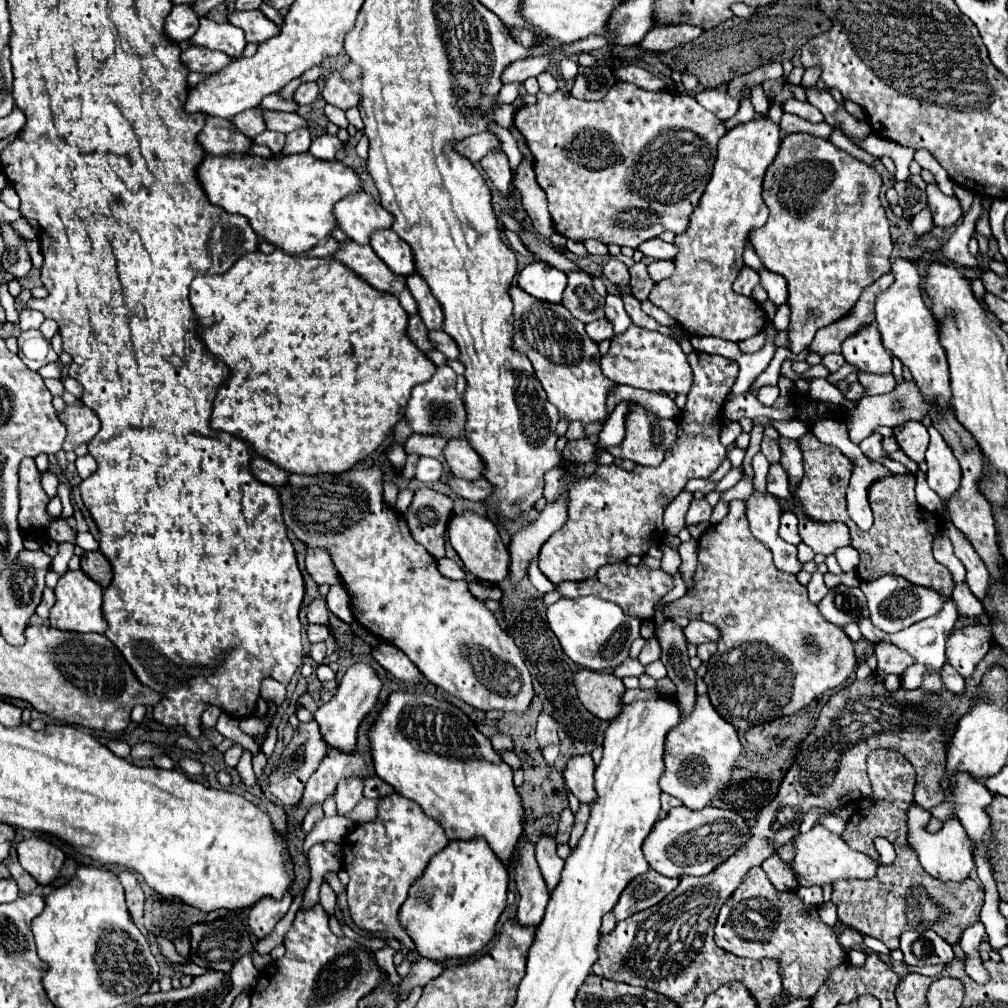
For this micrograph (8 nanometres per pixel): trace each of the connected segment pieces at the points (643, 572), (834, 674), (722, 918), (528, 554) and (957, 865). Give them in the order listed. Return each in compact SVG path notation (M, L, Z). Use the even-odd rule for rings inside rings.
M616 562L616 564L606 564L602 566L596 576L582 580L582 582L562 582L556 586L556 590L566 596L566 598L578 598L578 596L598 596L602 600L610 600L618 604L628 616L638 616L642 622L654 618L654 604L674 588L674 580L668 572L662 568L650 570L644 562L638 566L632 566L628 562Z
M732 500L728 516L702 534L698 540L700 554L694 574L694 588L690 594L666 608L666 616L704 620L720 630L718 652L706 664L708 672L704 682L708 686L712 706L736 730L748 730L774 718L798 712L814 698L820 698L826 690L844 686L856 666L852 640L840 626L834 626L822 618L820 610L808 600L808 592L802 584L798 584L796 576L774 566L770 548L752 536L744 510L742 500Z
M750 868L738 890L726 900L716 922L716 944L740 958L772 958L780 962L786 996L812 998L830 968L846 960L836 930L822 924L816 906L806 906L796 892L778 892L762 868Z
M560 498L556 502L550 502L546 504L546 508L538 514L538 518L534 522L530 522L526 528L522 528L520 532L516 532L516 536L512 538L512 544L510 544L510 572L512 572L512 578L514 582L520 582L526 574L528 574L528 562L532 556L538 556L542 544L558 530L562 528L562 524L566 522L566 498Z
M916 804L910 806L910 812L908 812L910 844L916 850L922 868L930 876L934 876L936 880L940 880L940 882L962 882L964 878L968 878L970 870L974 868L974 864L972 864L972 852L970 852L970 846L968 846L966 832L964 832L962 824L956 818L952 818L952 820L944 822L944 828L940 832L930 834L926 830L928 820L930 820L930 814L924 808L918 808Z

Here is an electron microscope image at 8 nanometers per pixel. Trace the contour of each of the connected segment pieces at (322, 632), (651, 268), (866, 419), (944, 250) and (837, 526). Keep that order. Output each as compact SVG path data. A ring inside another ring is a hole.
M308 624L306 634L308 634L308 640L314 644L314 642L324 642L330 636L330 630L322 624Z
M656 260L656 262L648 264L648 274L654 282L660 282L660 280L672 276L672 272L674 272L674 262L670 262L670 260Z
M900 382L892 392L882 394L882 396L870 396L870 398L862 398L856 406L856 410L846 418L848 424L848 434L850 440L854 444L860 444L864 438L868 438L874 428L878 426L902 426L908 420L922 420L922 416L926 414L926 404L922 404L922 396L918 396L918 388L914 388L914 382Z
M974 198L974 204L972 204L970 212L964 216L962 224L956 228L956 232L952 234L952 238L948 240L948 244L942 246L936 252L940 258L948 258L948 260L952 260L952 262L956 262L960 266L968 266L968 268L978 268L980 266L980 260L968 252L968 242L972 238L974 224L976 224L980 212L982 212L980 200Z
M800 508L794 510L800 518L800 536L806 546L810 546L816 554L834 554L838 548L850 544L850 532L846 524L834 522L834 524L818 524L814 520L808 520Z

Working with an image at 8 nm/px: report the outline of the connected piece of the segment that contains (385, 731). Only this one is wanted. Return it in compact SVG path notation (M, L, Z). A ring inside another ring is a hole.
M392 692L368 730L368 742L376 776L388 782L398 794L420 804L430 818L440 822L448 840L468 840L480 836L504 864L512 860L514 846L524 828L524 808L512 782L512 770L490 748L490 740L460 708L426 692Z

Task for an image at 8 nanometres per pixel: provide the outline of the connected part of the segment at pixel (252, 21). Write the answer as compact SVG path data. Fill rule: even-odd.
M250 10L250 12L232 12L228 14L228 22L242 28L246 34L246 42L262 44L268 38L274 38L280 34L280 28L268 20L260 10Z

